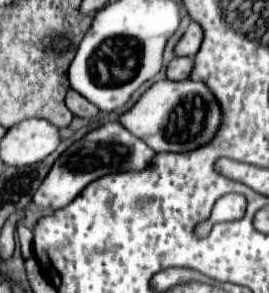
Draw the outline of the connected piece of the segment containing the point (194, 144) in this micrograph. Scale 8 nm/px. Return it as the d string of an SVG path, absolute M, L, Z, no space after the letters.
M191 78L181 82L159 80L119 118L119 122L131 134L147 142L155 152L191 152L207 146L215 138L221 128L221 106L203 82Z

